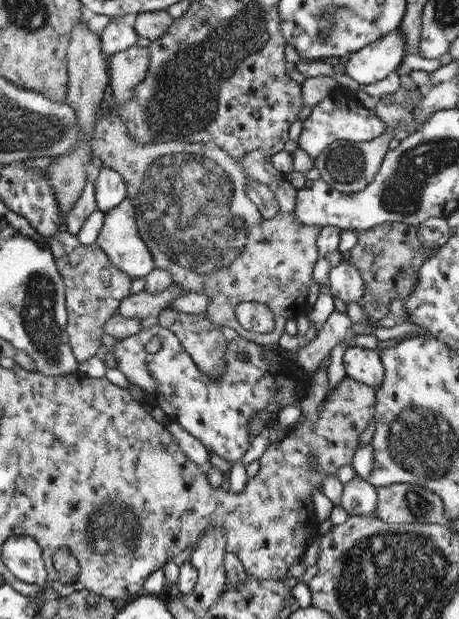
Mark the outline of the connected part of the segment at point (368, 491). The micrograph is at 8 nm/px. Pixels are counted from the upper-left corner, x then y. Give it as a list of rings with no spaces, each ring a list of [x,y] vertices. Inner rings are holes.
[[[357,474],[344,485],[340,505],[350,516],[374,515],[378,508],[377,487]]]

